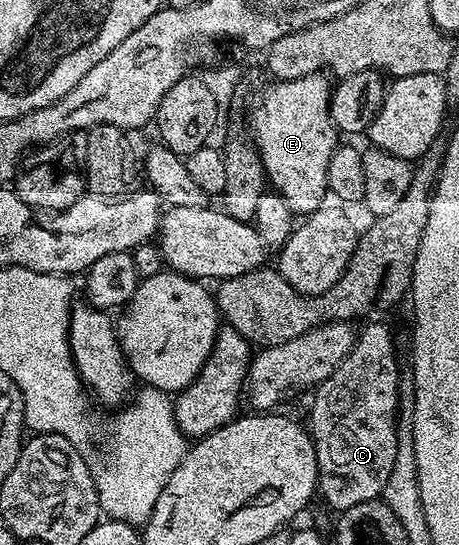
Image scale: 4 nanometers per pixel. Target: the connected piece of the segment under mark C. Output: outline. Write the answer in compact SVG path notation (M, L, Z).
M369 325L364 330L358 332L357 342L351 347L351 351L347 355L347 359L343 359L343 363L339 363L339 367L335 367L326 381L322 381L316 386L313 397L313 406L309 409L309 421L307 420L307 428L313 439L313 446L317 452L317 475L319 478L319 497L322 497L331 508L336 511L344 511L351 507L359 507L359 503L367 503L368 501L376 501L385 492L385 484L391 475L391 467L395 467L395 455L397 454L397 421L399 418L399 388L397 384L401 381L401 373L397 370L397 351L393 347L393 333L385 325Z

